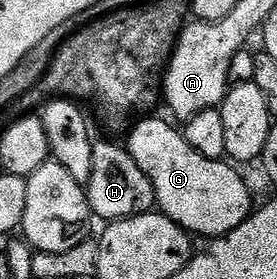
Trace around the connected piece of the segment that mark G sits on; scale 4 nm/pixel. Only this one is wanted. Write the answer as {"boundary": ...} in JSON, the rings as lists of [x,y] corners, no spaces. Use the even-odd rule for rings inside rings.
{"boundary":[[[141,119],[132,126],[127,148],[143,175],[151,179],[157,196],[156,208],[179,228],[198,238],[216,239],[235,231],[255,209],[248,183],[233,170],[236,168],[228,160],[216,161],[199,155],[178,126],[176,129],[165,121],[149,120],[153,119]]]}

